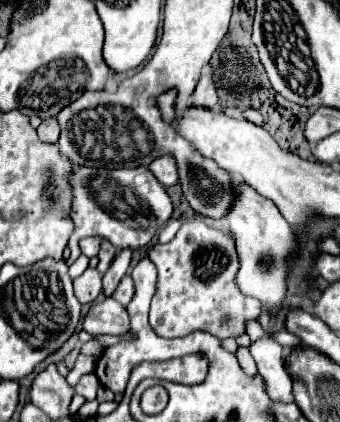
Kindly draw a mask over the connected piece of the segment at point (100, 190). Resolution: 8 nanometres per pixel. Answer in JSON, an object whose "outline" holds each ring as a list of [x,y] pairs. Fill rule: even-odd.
{"outline":[[[74,166],[68,174],[72,188],[72,224],[74,232],[68,240],[72,260],[78,256],[78,240],[86,236],[106,236],[116,248],[142,248],[160,234],[172,214],[172,202],[154,174],[144,168],[114,168],[100,172],[90,166]]]}

